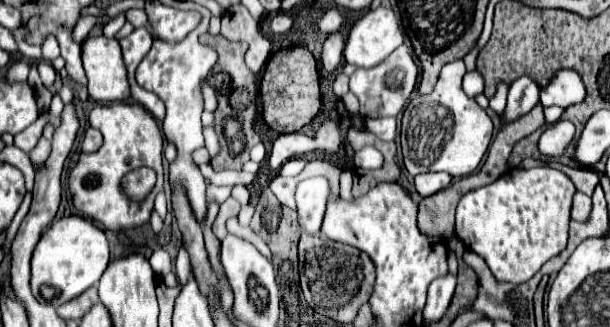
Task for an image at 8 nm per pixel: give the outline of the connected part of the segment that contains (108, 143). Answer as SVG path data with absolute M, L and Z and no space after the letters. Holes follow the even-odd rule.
M111 103L95 105L89 113L89 123L103 133L103 145L95 153L81 153L75 169L71 171L69 191L73 195L73 205L81 215L103 223L106 230L119 231L123 227L137 227L149 221L153 199L163 189L163 133L157 121L139 103ZM143 165L157 173L157 183L149 197L133 201L125 197L121 179Z

